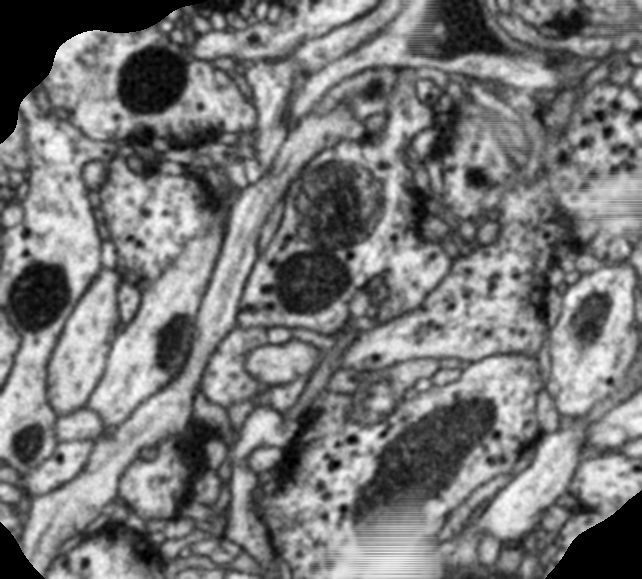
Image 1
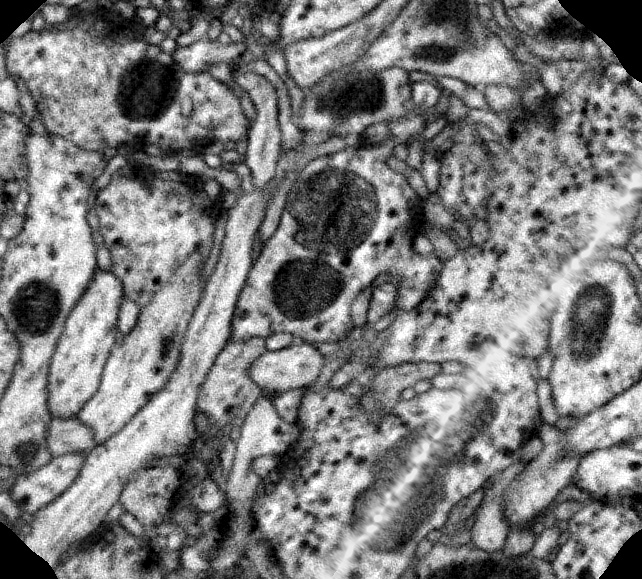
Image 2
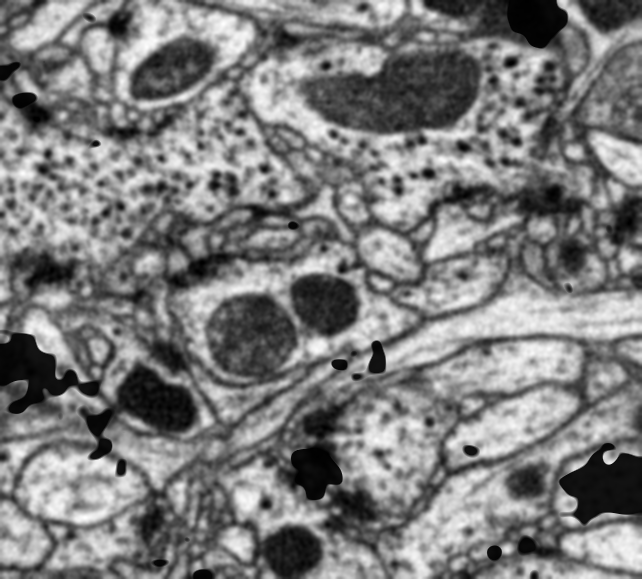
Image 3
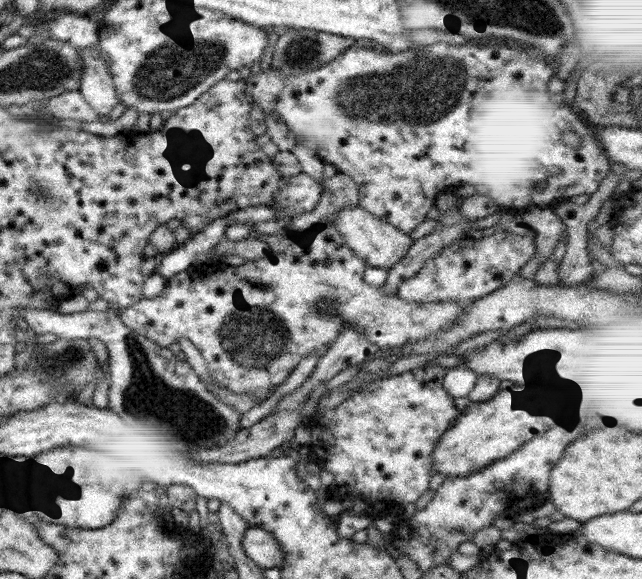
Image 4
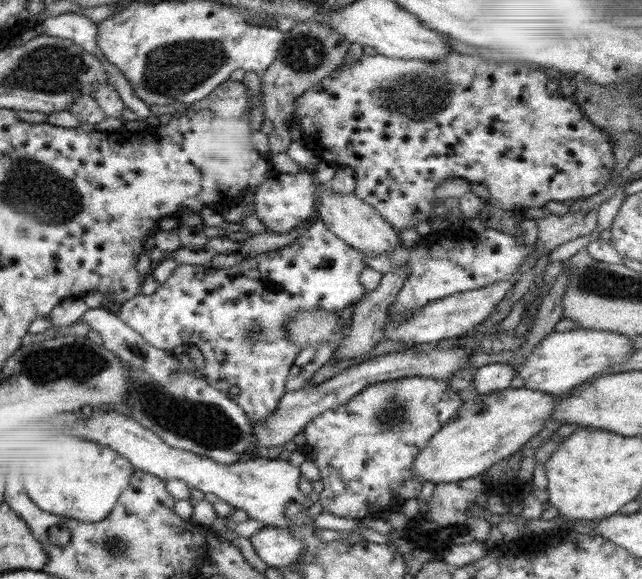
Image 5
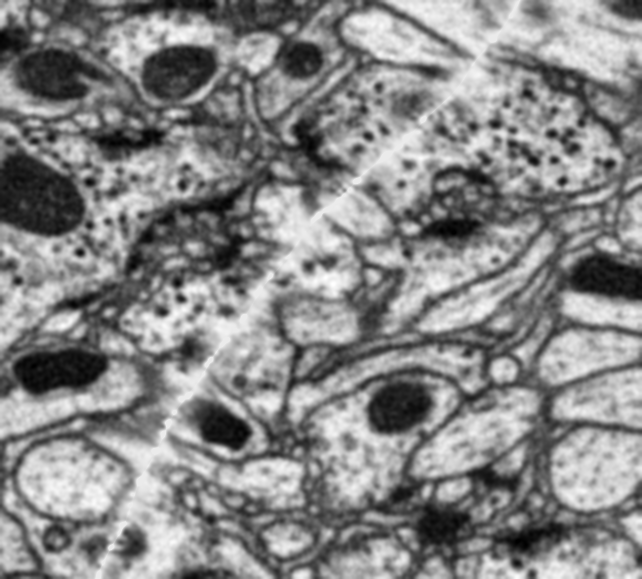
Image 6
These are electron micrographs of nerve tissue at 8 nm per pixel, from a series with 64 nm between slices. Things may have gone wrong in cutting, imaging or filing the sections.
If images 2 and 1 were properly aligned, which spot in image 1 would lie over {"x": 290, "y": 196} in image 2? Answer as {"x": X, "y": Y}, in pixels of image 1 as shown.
{"x": 295, "y": 191}

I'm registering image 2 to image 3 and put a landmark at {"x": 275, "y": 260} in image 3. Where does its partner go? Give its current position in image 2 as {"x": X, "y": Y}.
{"x": 370, "y": 282}

